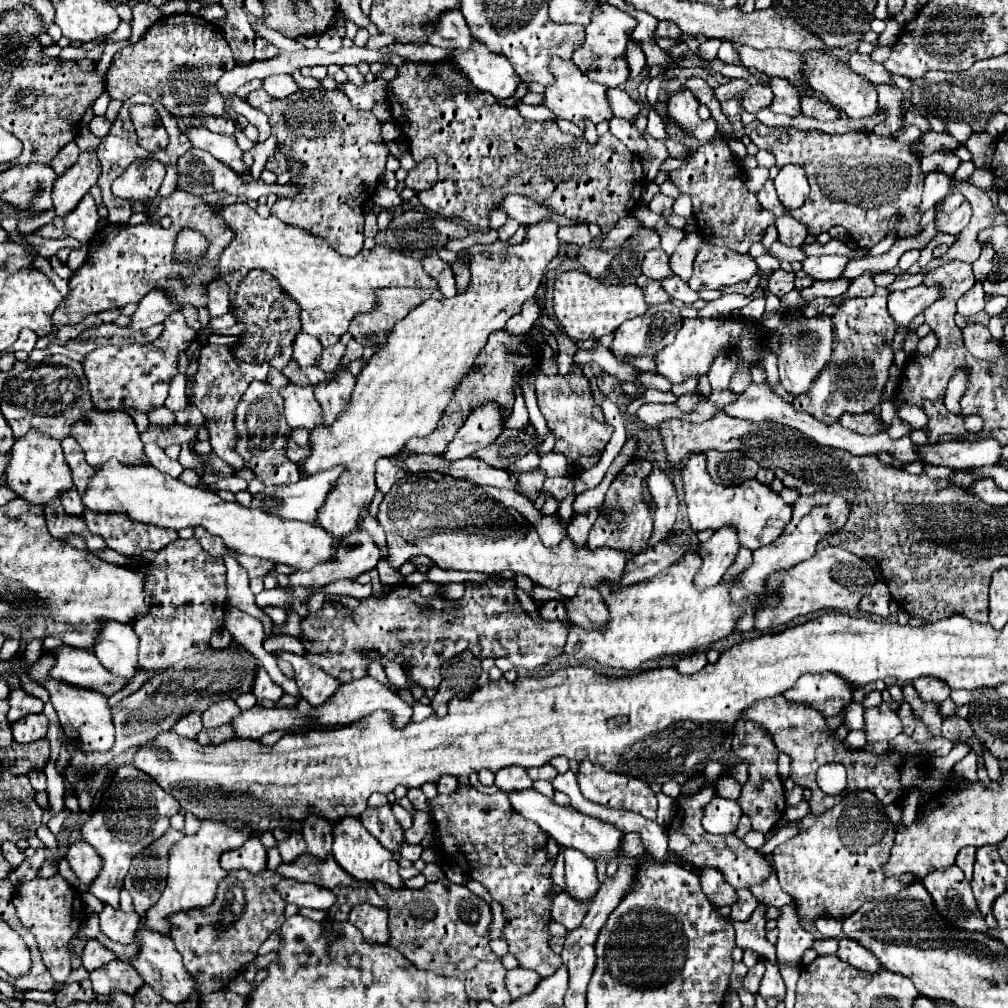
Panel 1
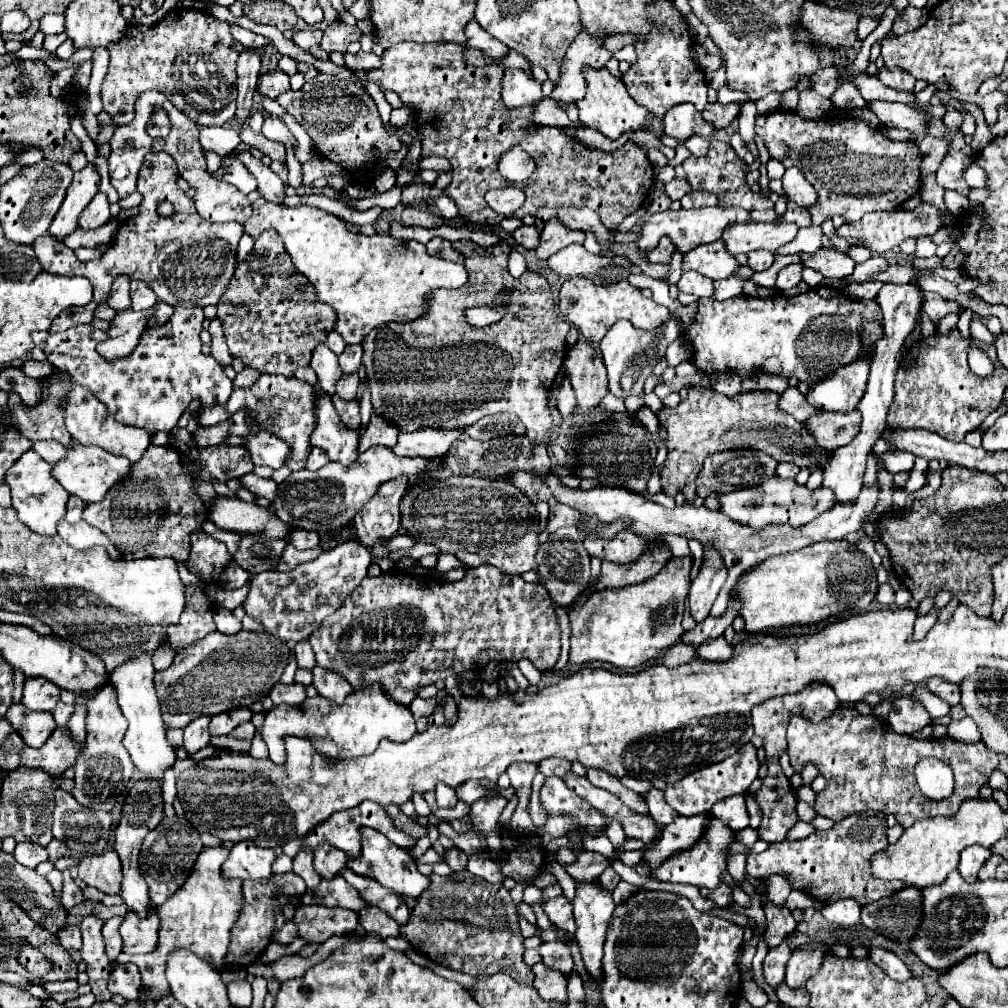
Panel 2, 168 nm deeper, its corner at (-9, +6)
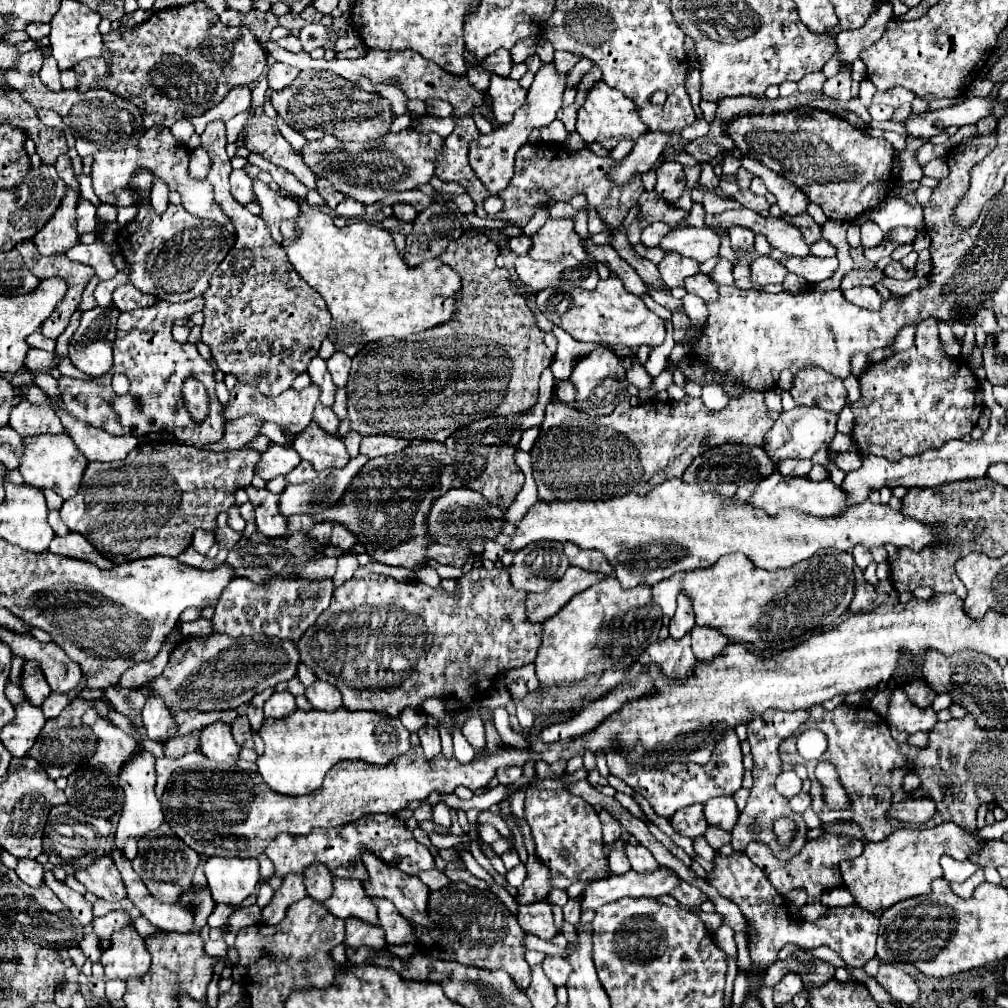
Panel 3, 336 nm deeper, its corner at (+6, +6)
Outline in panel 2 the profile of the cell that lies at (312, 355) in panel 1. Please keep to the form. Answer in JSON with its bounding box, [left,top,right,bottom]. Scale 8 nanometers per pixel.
[311,345,341,397]

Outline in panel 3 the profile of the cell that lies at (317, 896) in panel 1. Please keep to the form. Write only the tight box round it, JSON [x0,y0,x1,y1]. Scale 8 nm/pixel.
[326,879,378,925]

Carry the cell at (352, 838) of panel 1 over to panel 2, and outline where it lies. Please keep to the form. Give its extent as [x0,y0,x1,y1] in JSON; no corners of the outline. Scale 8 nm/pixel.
[347,829,429,897]

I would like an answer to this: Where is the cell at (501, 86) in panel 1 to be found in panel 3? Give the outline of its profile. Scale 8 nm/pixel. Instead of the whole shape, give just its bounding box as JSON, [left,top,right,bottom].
[488,75,526,123]

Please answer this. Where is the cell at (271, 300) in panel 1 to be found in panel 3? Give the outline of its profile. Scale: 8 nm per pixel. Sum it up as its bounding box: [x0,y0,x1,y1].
[200,123,332,397]

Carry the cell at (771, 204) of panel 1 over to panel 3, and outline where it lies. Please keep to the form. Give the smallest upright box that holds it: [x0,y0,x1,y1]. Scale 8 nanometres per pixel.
[784,213,822,243]

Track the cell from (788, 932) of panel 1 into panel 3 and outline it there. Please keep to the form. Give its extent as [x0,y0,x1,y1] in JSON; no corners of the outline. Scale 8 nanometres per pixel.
[774,973,804,1007]

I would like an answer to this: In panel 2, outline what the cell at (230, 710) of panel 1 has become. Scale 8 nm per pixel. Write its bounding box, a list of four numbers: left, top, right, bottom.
[209,709,251,735]

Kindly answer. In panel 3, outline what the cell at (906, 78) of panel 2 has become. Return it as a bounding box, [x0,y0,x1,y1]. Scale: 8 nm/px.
[872,87,916,109]

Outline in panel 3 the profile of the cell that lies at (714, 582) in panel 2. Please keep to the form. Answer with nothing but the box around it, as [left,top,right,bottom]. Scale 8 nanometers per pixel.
[668,593,694,641]

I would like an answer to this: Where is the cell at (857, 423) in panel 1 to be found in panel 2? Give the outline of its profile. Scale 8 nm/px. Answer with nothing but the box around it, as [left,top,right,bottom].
[807,411,861,451]

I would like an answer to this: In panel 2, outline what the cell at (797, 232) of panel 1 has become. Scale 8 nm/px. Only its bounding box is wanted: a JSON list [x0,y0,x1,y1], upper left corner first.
[723,221,799,255]

